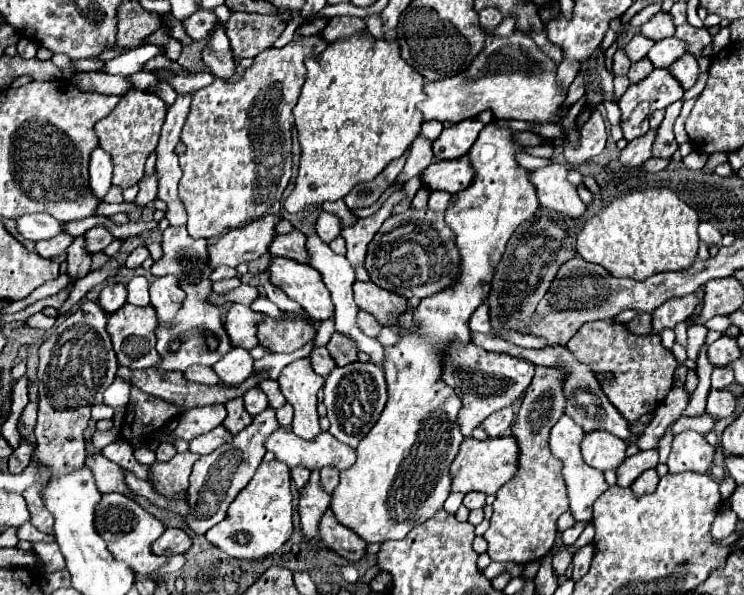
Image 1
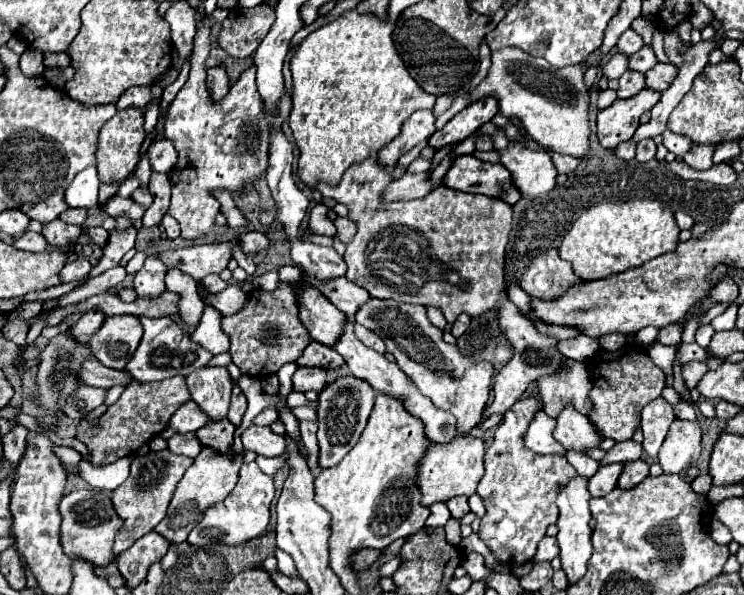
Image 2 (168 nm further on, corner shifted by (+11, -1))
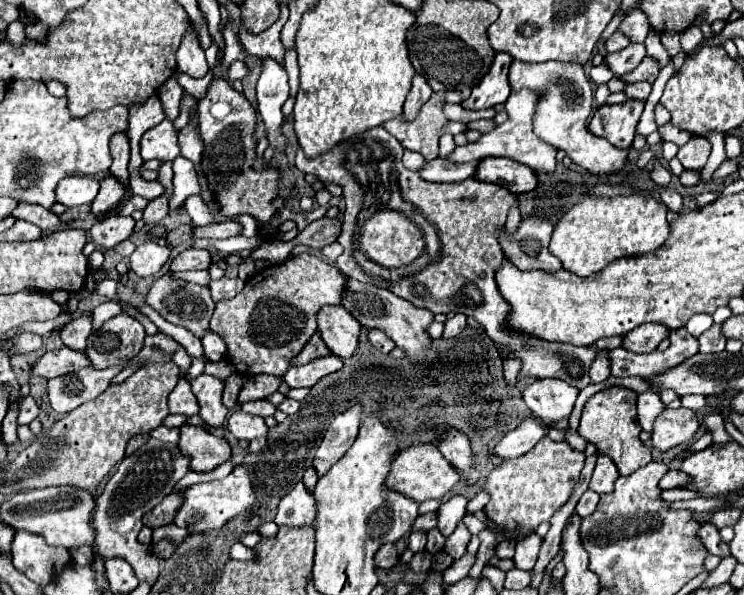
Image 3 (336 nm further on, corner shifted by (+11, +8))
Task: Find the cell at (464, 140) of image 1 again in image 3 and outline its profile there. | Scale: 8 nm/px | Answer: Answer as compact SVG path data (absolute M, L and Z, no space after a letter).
M496 53L488 75L472 89L470 99L466 99L462 107L478 111L478 109L490 109L494 105L506 103L510 95L510 85L508 85L510 63L512 57L508 57L508 53Z

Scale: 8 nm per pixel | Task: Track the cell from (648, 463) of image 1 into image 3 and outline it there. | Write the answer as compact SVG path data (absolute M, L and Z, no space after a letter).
M598 455L596 459L596 467L592 473L592 481L590 481L590 489L596 493L612 493L614 489L614 481L620 477L614 461L608 455Z

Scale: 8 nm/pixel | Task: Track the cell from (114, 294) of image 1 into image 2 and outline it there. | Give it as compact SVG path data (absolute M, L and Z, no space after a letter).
M88 310L74 326L72 326L72 336L80 340L88 340L104 322L104 314L100 310Z

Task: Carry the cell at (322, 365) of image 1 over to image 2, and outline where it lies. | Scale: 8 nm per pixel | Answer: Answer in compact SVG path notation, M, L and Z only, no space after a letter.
M298 366L294 372L294 390L306 392L306 390L322 390L326 386L326 370L324 368L308 368L308 366Z

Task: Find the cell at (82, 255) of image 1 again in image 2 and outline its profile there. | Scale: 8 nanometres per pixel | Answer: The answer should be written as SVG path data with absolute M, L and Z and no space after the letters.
M54 220L54 222L44 226L42 234L46 236L50 246L54 246L54 248L68 248L68 246L78 242L78 238L82 234L82 228L66 224L62 220Z

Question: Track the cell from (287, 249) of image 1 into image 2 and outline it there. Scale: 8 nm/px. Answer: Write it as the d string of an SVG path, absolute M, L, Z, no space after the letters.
M248 230L248 232L240 234L238 242L240 242L240 248L246 254L250 254L250 252L266 252L268 246L272 244L272 240L268 238L268 234L256 232L256 230Z

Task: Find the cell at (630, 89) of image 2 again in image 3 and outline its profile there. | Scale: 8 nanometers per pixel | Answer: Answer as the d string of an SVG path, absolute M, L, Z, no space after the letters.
M642 81L642 83L634 83L634 85L626 85L626 91L624 91L624 93L626 93L630 99L644 101L644 99L648 99L650 91L652 91L652 85L646 83L646 81Z

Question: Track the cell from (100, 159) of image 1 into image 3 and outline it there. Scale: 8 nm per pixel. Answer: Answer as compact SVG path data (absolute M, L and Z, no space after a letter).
M66 177L56 187L56 201L66 207L90 205L98 195L100 183L90 177Z

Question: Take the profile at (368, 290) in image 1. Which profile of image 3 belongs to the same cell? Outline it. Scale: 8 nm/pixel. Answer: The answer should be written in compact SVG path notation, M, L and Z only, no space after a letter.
M300 253L286 263L268 265L268 267L256 271L246 281L244 289L236 297L218 301L214 315L210 319L210 329L224 339L224 343L228 347L228 361L232 363L234 371L238 371L240 375L266 373L266 375L282 377L290 369L292 359L302 351L302 347L316 333L318 311L324 305L338 305L342 291L344 291L344 277L340 275L340 271L334 265L322 261L320 257L314 257L310 253Z

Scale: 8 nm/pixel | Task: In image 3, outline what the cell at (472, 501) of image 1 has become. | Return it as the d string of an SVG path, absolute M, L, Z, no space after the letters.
M456 495L438 509L438 529L444 537L450 537L450 533L456 529L456 523L466 515L466 499Z

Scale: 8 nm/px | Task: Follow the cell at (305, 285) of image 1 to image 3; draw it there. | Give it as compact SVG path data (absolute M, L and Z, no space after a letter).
M326 305L318 313L318 333L332 355L340 359L350 359L354 355L360 331L362 325L342 305Z

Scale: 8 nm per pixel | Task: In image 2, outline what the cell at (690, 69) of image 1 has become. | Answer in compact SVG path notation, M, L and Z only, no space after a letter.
M658 62L652 70L646 72L646 86L656 92L664 92L672 84L672 78L676 78L676 66Z

